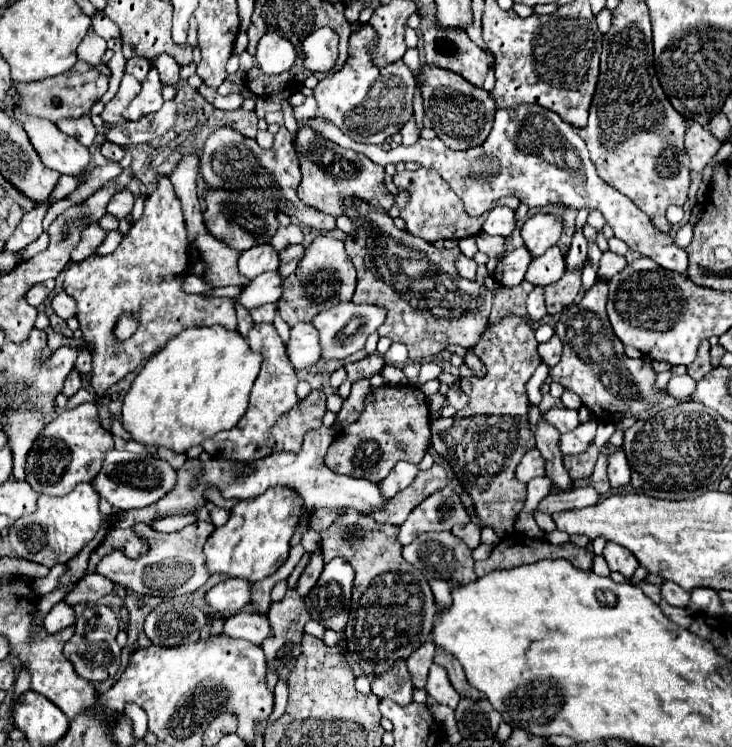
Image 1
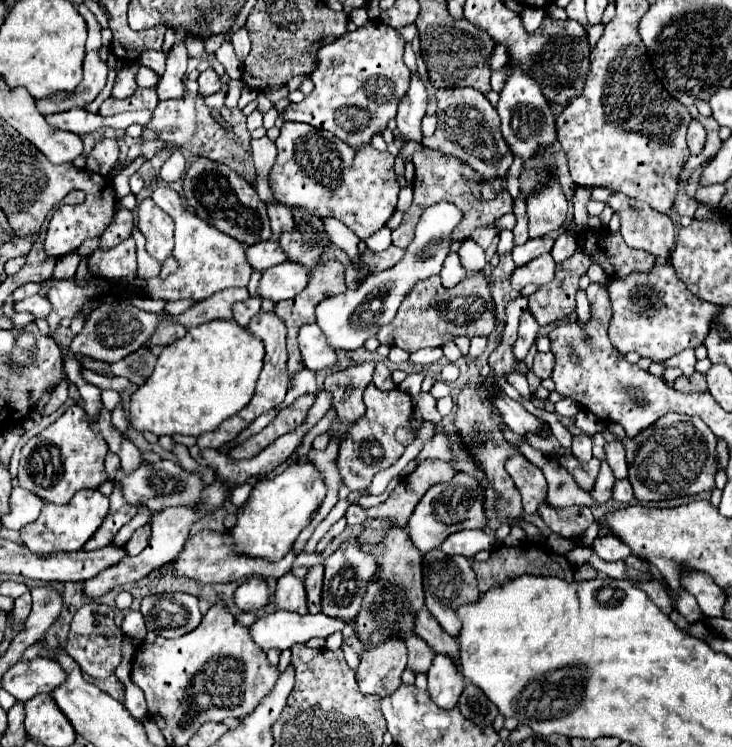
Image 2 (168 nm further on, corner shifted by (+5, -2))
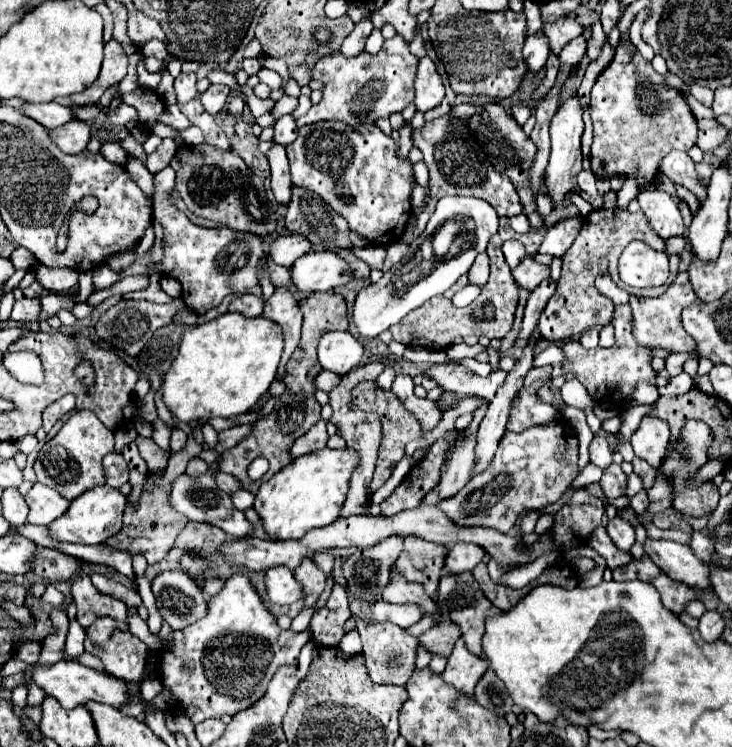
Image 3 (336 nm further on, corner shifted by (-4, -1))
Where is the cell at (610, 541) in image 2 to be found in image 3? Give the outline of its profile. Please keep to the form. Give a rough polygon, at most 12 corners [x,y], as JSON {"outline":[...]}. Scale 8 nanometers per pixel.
{"outline":[[621,517],[607,523],[607,533],[621,551],[635,545],[635,529]]}

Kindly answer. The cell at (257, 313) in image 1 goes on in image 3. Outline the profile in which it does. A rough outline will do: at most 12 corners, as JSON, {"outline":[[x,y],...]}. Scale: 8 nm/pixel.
{"outline":[[255,295],[231,301],[229,311],[261,317],[265,301]]}

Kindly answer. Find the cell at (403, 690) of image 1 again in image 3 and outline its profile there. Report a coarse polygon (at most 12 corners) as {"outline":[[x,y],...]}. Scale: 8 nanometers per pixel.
{"outline":[[357,617],[369,677],[407,685],[417,637]]}

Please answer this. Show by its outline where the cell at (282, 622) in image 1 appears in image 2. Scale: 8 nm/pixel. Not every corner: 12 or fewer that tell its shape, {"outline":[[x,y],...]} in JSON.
{"outline":[[292,572],[278,580],[278,610],[308,614],[306,586]]}

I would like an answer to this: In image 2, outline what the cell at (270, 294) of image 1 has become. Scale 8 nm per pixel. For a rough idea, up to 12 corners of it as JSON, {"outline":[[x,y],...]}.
{"outline":[[286,260],[262,274],[260,298],[290,300],[310,268]]}

